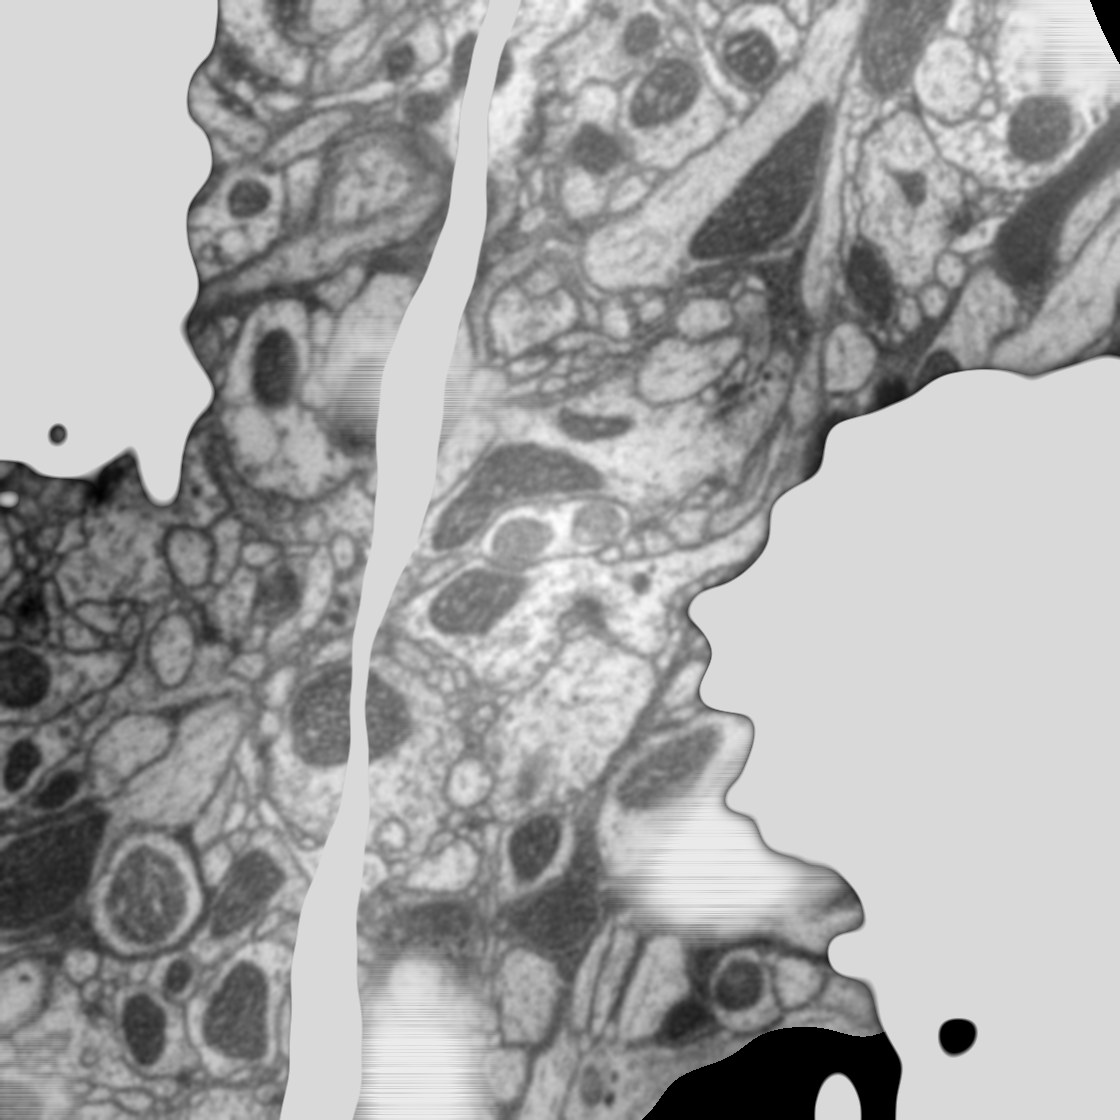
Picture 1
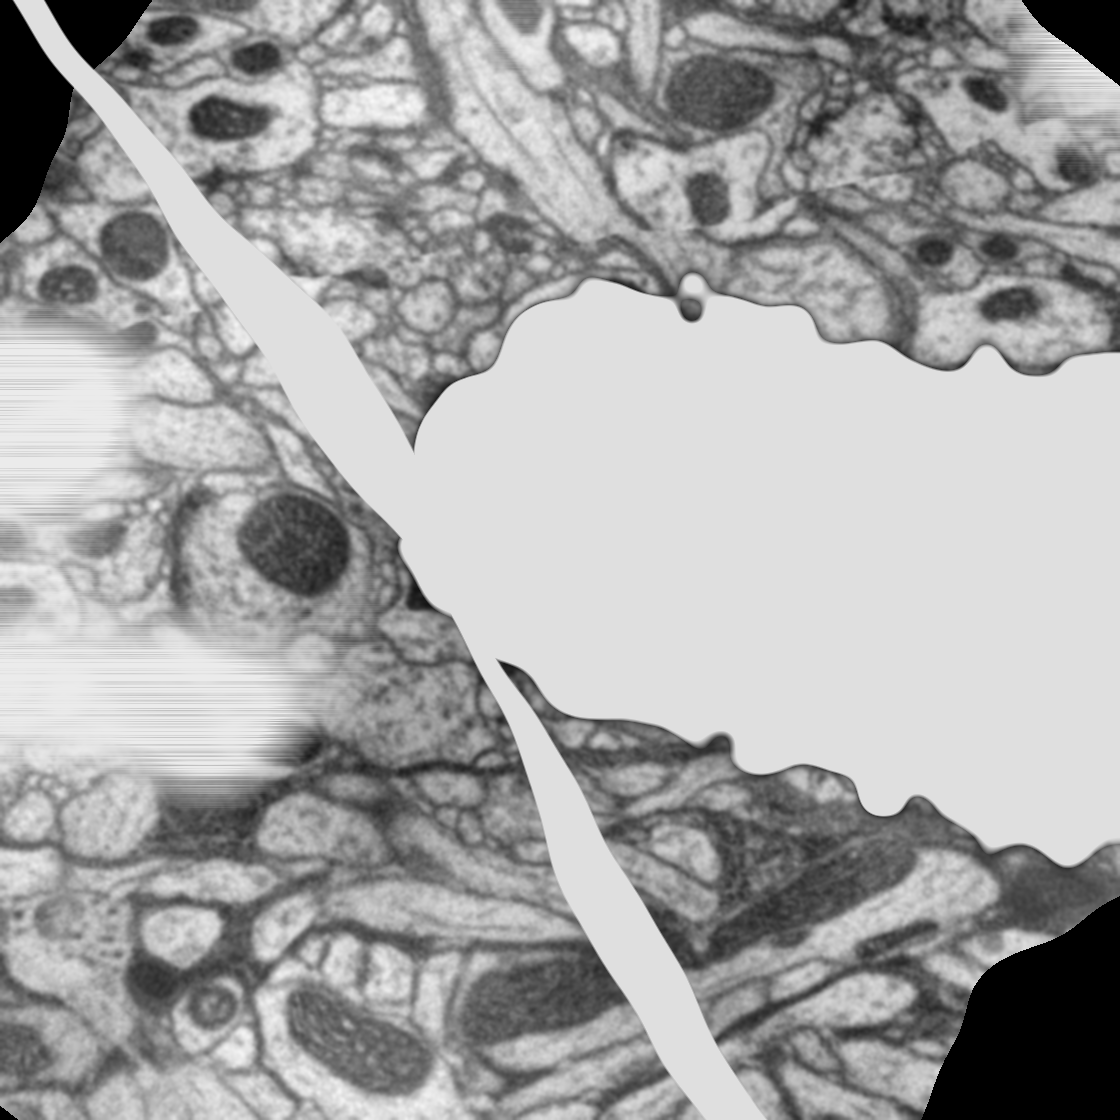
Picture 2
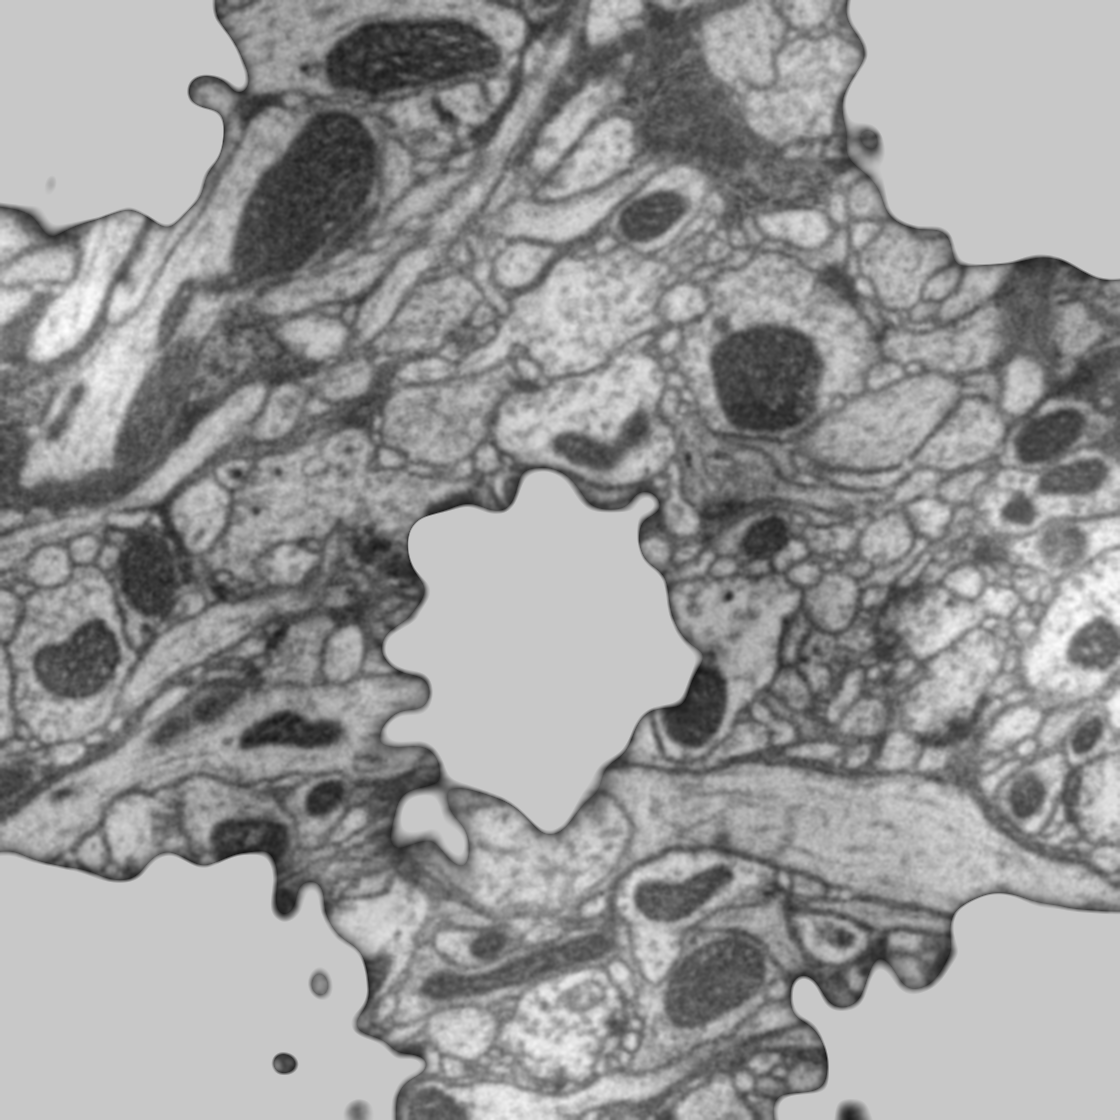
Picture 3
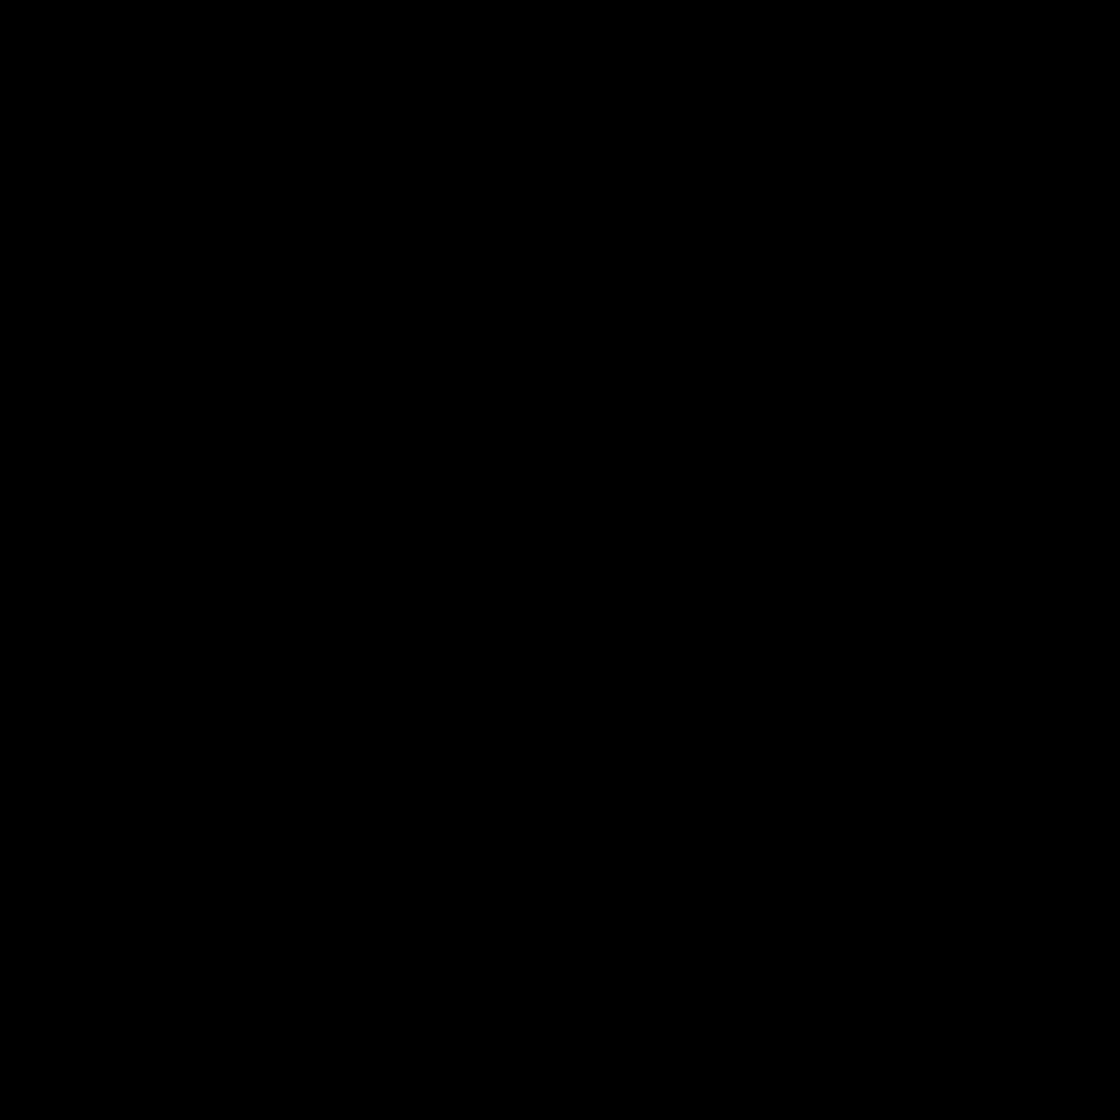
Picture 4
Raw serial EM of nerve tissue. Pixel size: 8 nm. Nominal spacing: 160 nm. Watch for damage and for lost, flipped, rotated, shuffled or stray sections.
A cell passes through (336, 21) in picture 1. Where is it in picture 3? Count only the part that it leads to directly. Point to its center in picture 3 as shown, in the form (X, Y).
(465, 1032)

